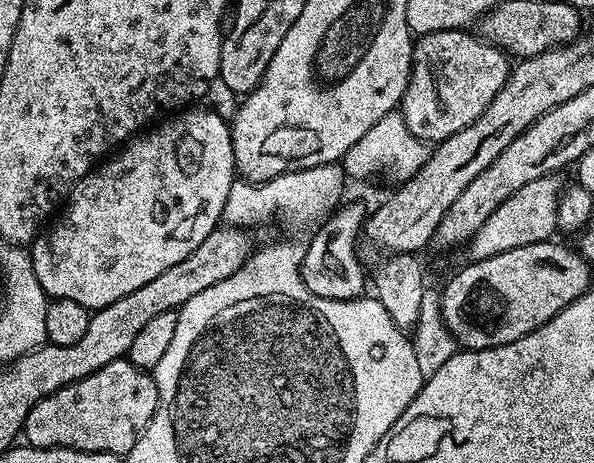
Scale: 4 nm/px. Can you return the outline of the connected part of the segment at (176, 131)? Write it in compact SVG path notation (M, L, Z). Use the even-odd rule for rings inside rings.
M198 107L175 112L169 119L131 137L113 156L101 162L102 170L100 170L100 165L97 171L87 173L85 177L80 178L74 184L74 189L65 202L64 208L53 218L49 227L43 228L39 232L28 249L32 267L36 271L36 279L40 279L40 287L46 292L47 298L72 299L72 303L80 303L91 311L108 307L112 303L116 303L116 299L124 299L124 295L132 295L132 291L136 291L136 287L144 287L144 283L152 283L152 279L156 279L156 275L160 275L160 271L168 271L168 267L180 263L180 259L188 259L188 255L192 255L192 251L196 251L196 247L200 247L200 243L204 243L204 239L208 239L211 231L218 228L223 220L222 212L224 203L228 199L228 191L236 179L232 135L227 118L221 117L210 107L194 108Z

